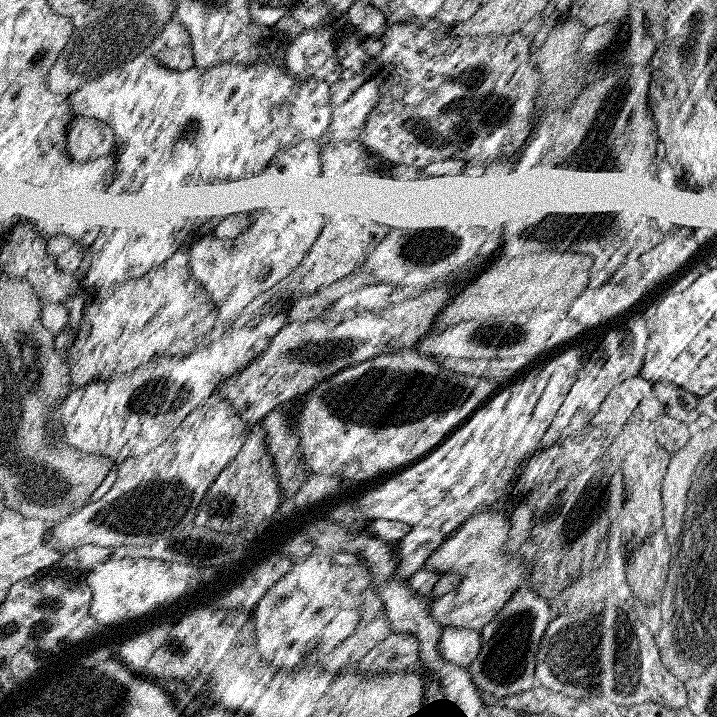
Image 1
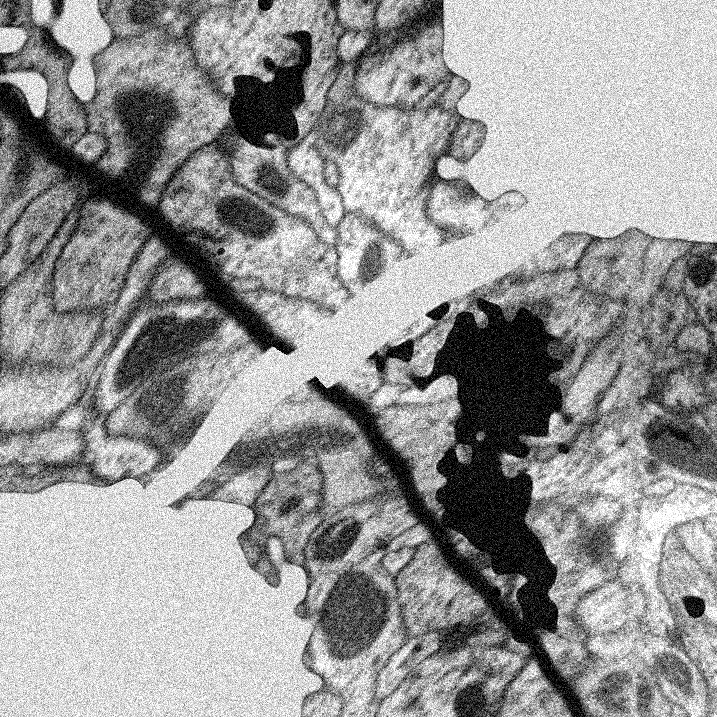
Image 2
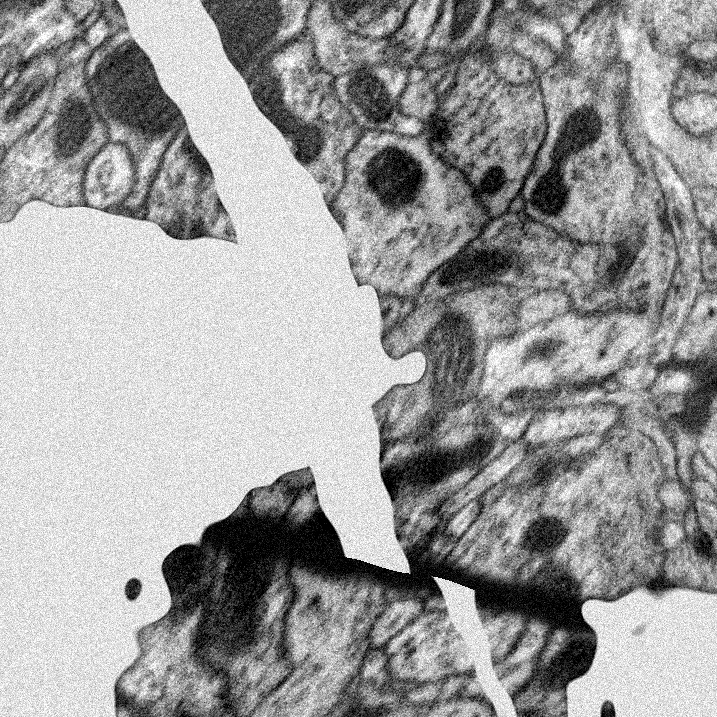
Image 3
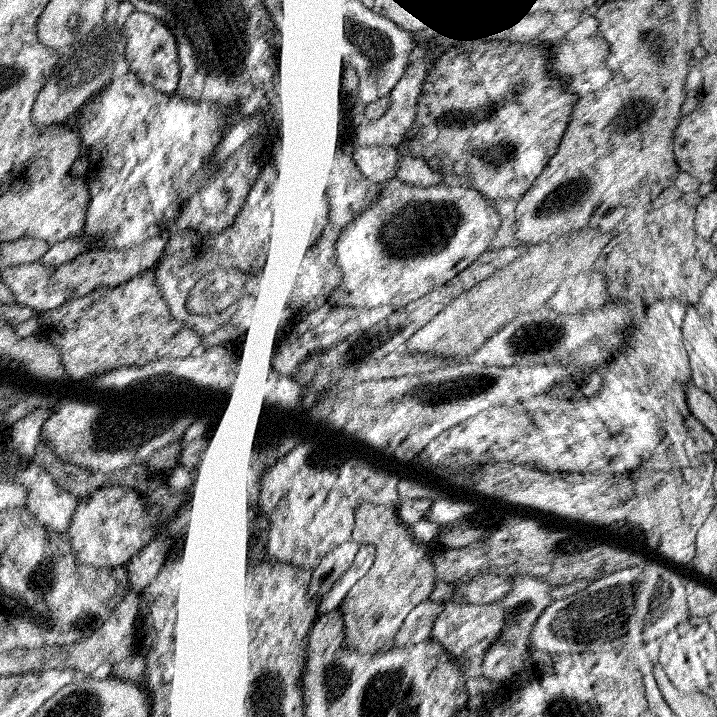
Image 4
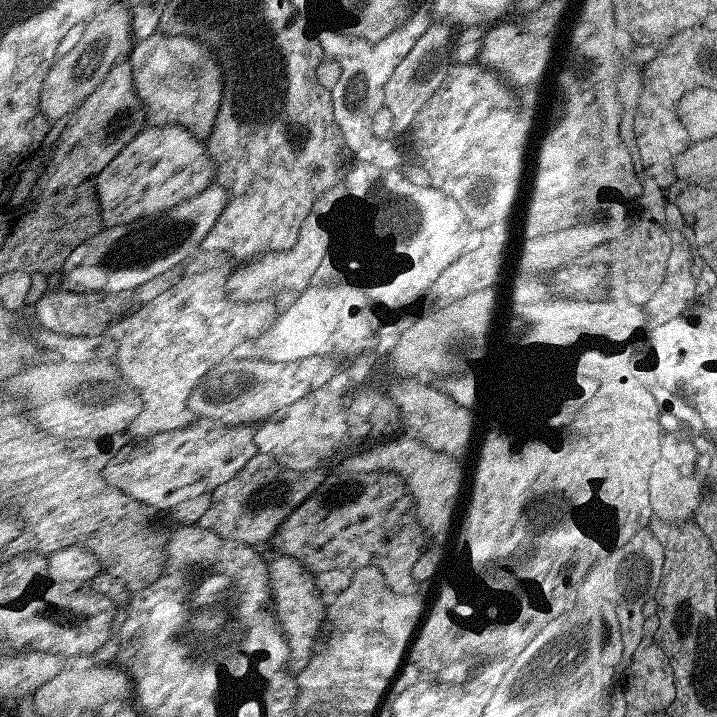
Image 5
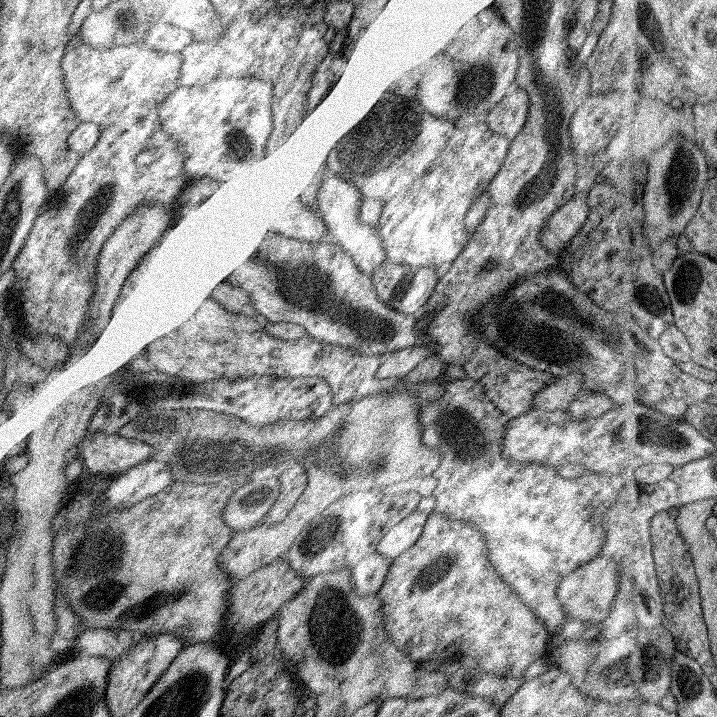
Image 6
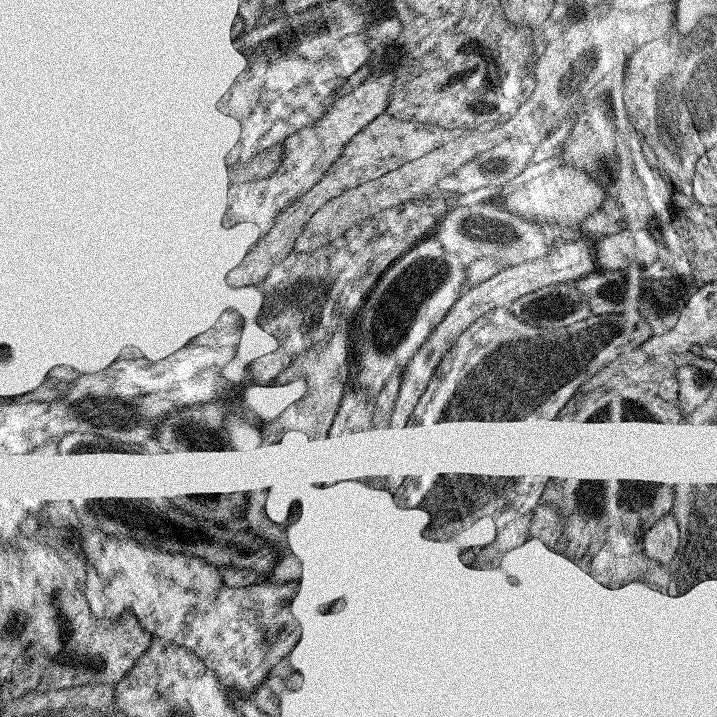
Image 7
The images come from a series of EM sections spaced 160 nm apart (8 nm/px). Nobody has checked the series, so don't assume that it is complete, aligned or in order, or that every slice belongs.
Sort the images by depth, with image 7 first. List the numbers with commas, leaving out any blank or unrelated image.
7, 1, 4, 5, 3, 2, 6

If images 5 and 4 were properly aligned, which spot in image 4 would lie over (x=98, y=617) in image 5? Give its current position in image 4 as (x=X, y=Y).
(x=102, y=618)

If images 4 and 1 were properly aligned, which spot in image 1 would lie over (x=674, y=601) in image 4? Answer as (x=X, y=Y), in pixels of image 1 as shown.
(x=637, y=657)

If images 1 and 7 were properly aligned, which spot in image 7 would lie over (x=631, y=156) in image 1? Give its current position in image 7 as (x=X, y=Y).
(x=620, y=156)

